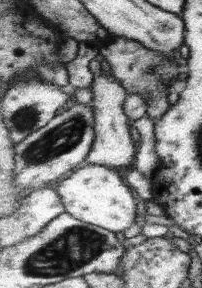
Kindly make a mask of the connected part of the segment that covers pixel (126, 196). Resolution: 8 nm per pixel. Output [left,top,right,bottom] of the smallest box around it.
[55,165,137,232]

